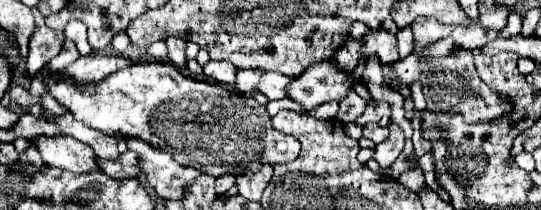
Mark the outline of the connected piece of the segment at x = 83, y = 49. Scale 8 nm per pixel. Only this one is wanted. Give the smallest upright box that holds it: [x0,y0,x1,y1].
[63,20,91,56]

